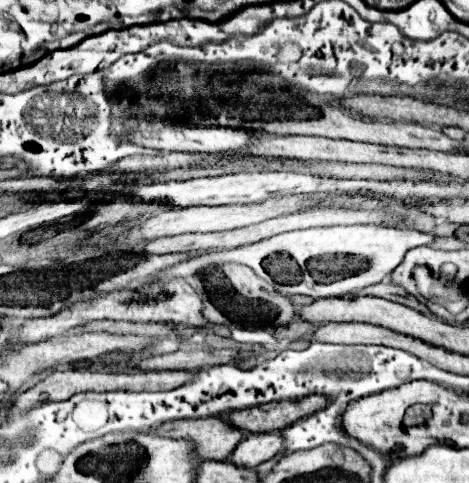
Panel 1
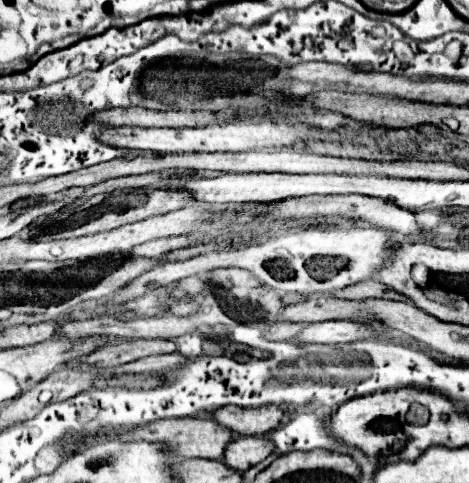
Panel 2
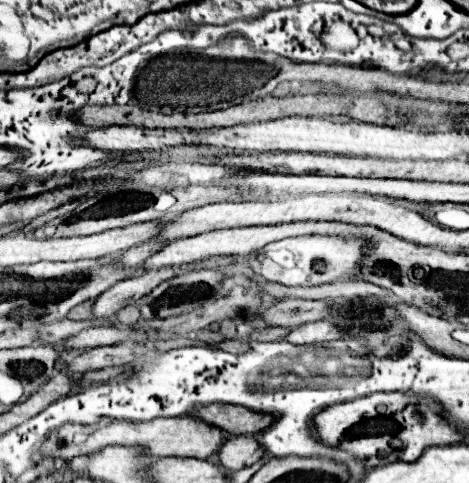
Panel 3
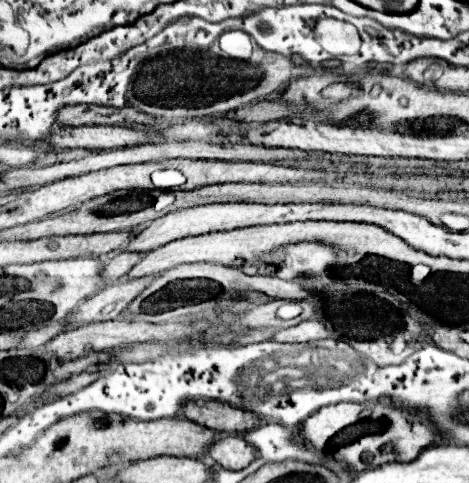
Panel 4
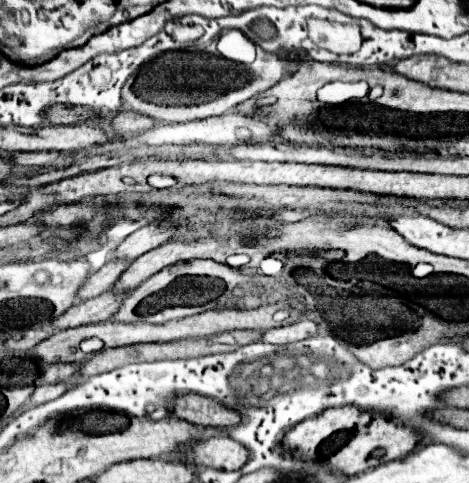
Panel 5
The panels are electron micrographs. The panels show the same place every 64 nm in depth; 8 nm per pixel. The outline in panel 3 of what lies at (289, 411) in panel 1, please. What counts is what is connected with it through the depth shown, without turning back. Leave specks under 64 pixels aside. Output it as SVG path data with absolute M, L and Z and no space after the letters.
M210 404L210 406L198 408L196 418L208 424L216 424L220 430L232 436L258 434L274 422L272 414L262 414L242 406L232 406L232 404Z

